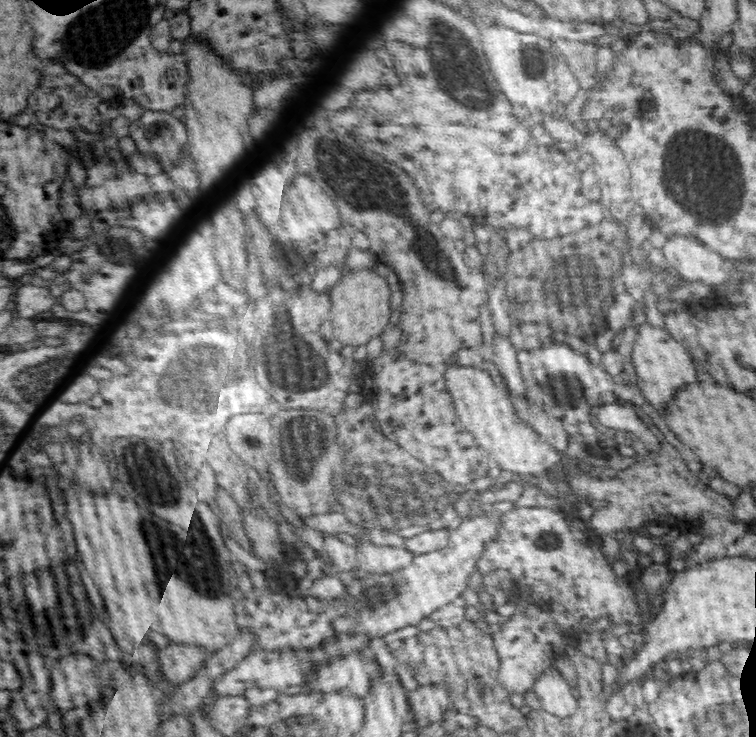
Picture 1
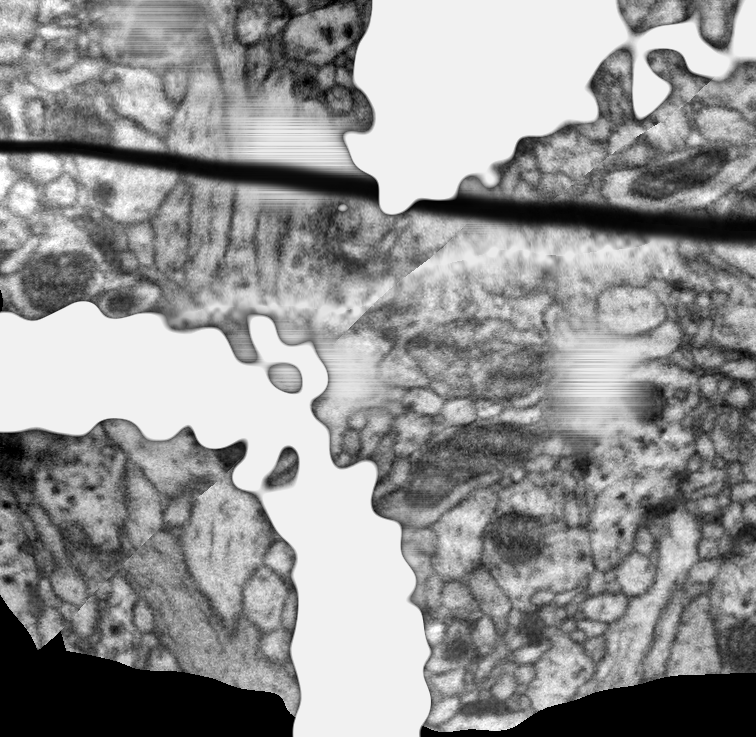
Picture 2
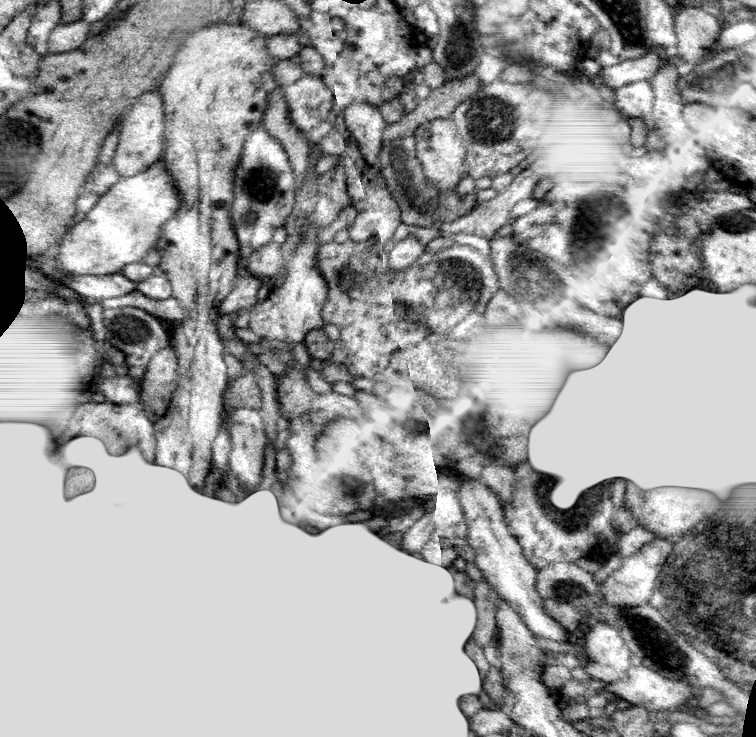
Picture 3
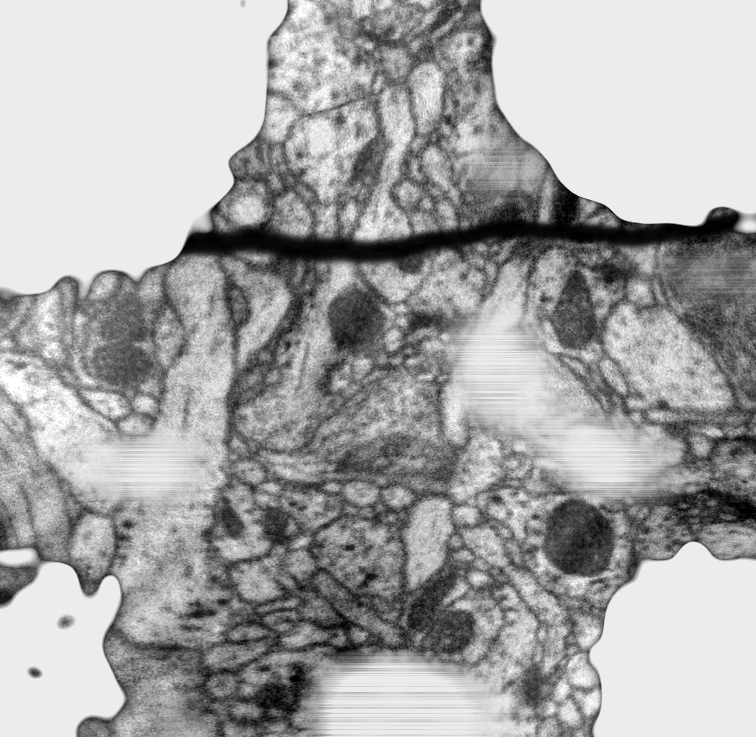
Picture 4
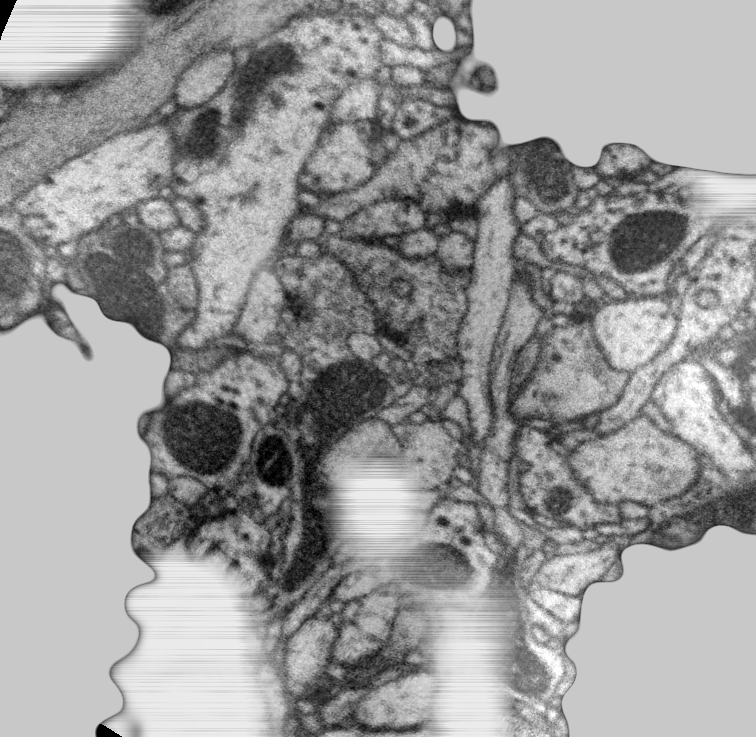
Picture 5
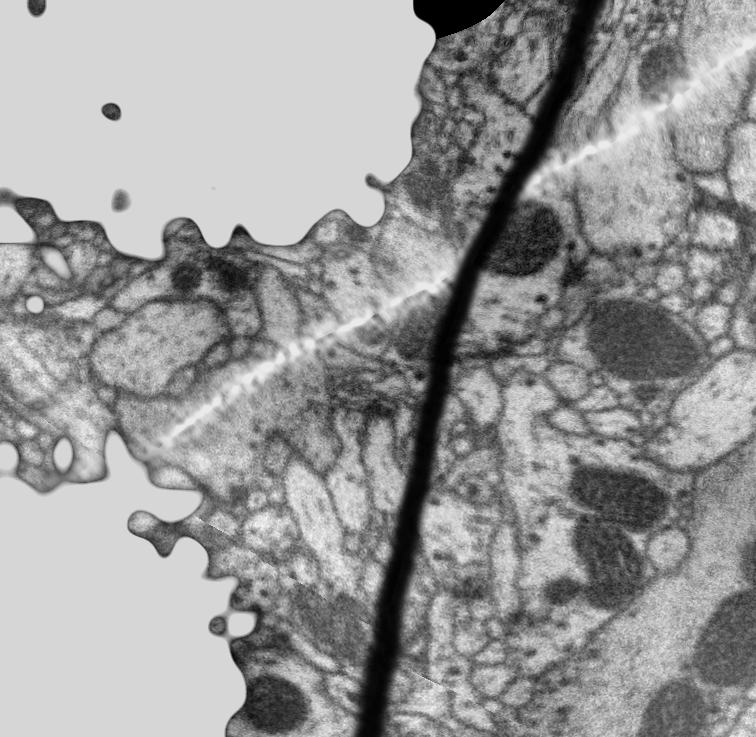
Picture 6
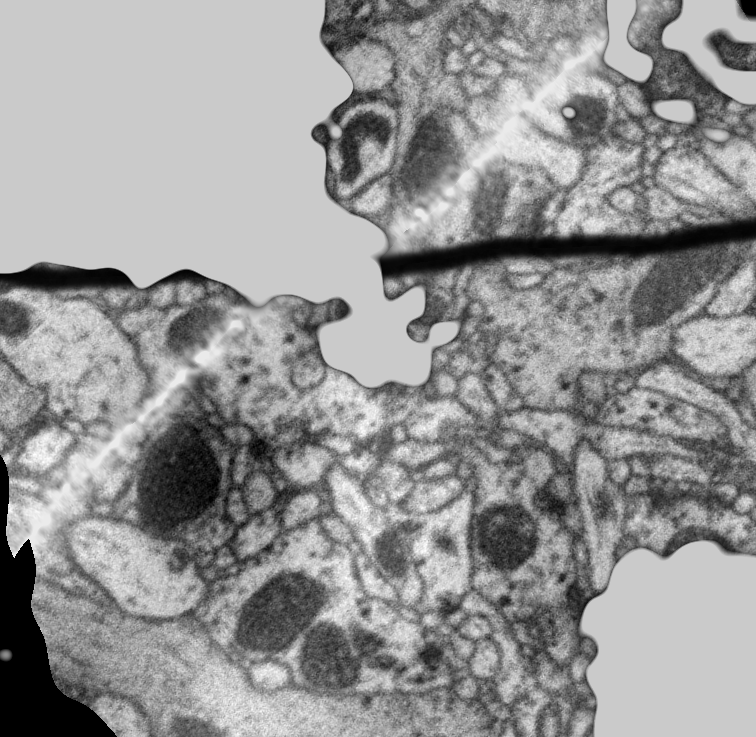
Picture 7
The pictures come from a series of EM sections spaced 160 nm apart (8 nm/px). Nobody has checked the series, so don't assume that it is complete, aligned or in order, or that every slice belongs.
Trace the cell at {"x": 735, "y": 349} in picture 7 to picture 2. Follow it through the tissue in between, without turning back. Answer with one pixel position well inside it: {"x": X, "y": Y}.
{"x": 631, "y": 313}

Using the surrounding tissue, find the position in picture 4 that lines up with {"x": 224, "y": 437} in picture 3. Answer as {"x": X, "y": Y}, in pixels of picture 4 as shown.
{"x": 255, "y": 265}

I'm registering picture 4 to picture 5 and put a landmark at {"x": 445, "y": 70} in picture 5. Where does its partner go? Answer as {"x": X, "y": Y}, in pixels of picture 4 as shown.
{"x": 320, "y": 629}

